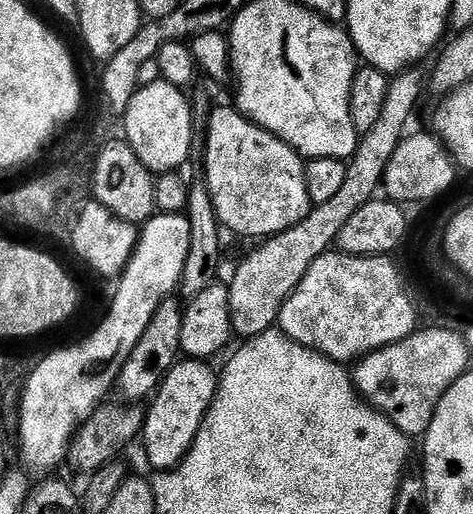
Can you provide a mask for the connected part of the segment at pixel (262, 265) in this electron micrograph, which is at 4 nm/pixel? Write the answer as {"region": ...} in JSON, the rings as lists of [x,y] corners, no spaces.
{"region":[[[408,69],[391,79],[389,93],[385,97],[385,105],[381,109],[381,118],[369,133],[361,136],[357,149],[351,154],[347,163],[347,172],[345,173],[345,185],[334,197],[329,197],[329,201],[316,203],[312,206],[310,213],[304,217],[297,225],[293,225],[288,231],[282,231],[279,235],[270,236],[266,241],[260,242],[259,247],[252,253],[248,259],[243,260],[239,268],[235,271],[235,276],[229,282],[229,305],[231,306],[231,329],[236,336],[240,335],[240,340],[246,341],[252,339],[254,335],[260,335],[266,331],[272,330],[278,324],[279,314],[285,305],[285,301],[297,289],[301,277],[338,240],[341,229],[345,229],[345,221],[361,209],[361,205],[371,202],[380,194],[383,186],[383,174],[397,149],[397,145],[408,134],[407,122],[411,119],[411,114],[415,111],[415,106],[419,103],[419,94],[425,91],[425,79],[418,75],[418,70]]]}

